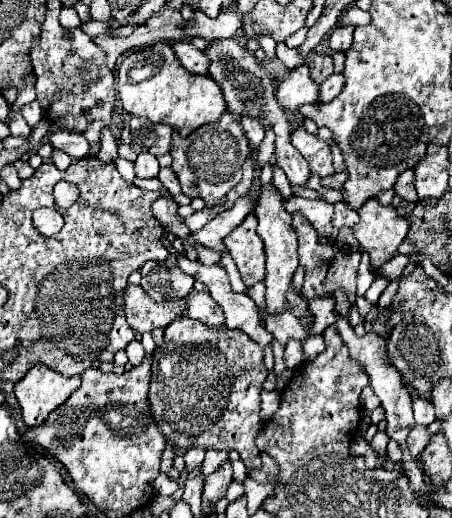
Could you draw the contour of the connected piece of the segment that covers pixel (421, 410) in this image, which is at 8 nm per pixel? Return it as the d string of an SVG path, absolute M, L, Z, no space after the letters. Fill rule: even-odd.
M410 391L410 395L414 399L414 419L416 419L416 425L422 425L422 427L430 425L436 419L432 403L428 403L424 399L416 399L416 391Z

